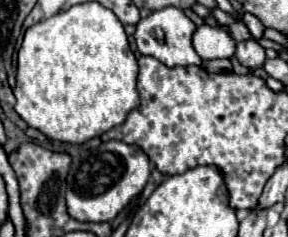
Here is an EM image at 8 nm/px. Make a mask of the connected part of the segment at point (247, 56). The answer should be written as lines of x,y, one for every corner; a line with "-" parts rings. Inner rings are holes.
247,39
247,41
237,43
235,55
237,55
239,63
249,69
263,67
263,63
265,63
265,49
255,39

